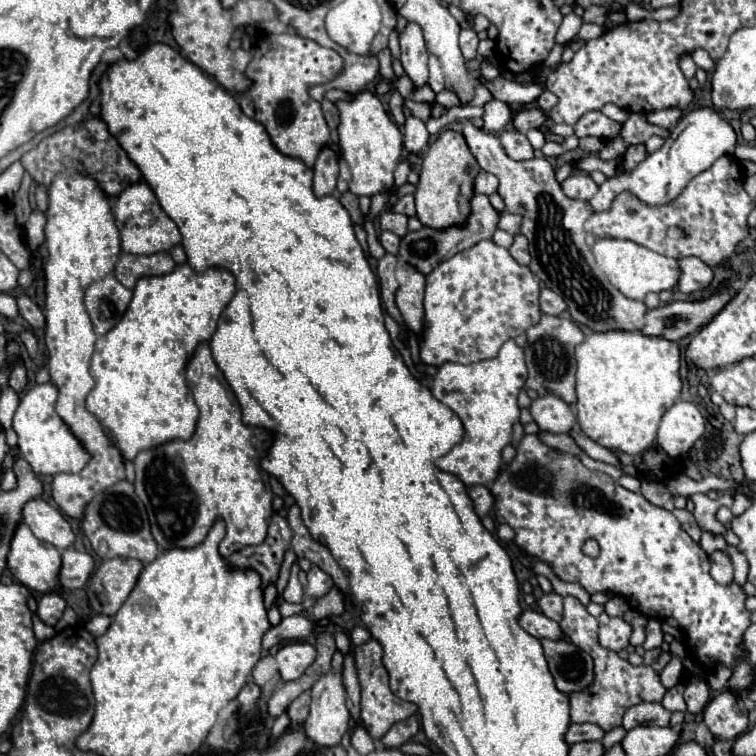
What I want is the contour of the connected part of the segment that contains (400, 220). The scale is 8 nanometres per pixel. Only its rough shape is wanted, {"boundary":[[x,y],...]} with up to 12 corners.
{"boundary":[[384,210],[380,228],[404,236],[408,232],[408,216]]}

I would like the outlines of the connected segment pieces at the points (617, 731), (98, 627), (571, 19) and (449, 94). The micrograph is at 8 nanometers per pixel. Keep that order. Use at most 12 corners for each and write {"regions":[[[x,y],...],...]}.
{"regions":[[[622,726],[612,728],[602,738],[604,750],[612,748],[614,744],[624,738]],[[96,614],[86,622],[92,636],[102,636],[110,626],[110,616]],[[564,16],[556,42],[570,42],[580,30],[582,18]],[[444,88],[436,94],[436,102],[452,108],[462,104],[458,94]]]}

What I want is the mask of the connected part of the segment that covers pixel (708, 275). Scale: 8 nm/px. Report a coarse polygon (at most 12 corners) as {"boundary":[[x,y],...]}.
{"boundary":[[700,258],[678,260],[680,292],[696,292],[712,282],[712,268]]}

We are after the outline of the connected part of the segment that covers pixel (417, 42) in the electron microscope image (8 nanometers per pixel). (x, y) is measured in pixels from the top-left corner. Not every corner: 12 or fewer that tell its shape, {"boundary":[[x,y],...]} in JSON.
{"boundary":[[422,28],[400,32],[400,60],[416,86],[428,82],[428,48]]}

